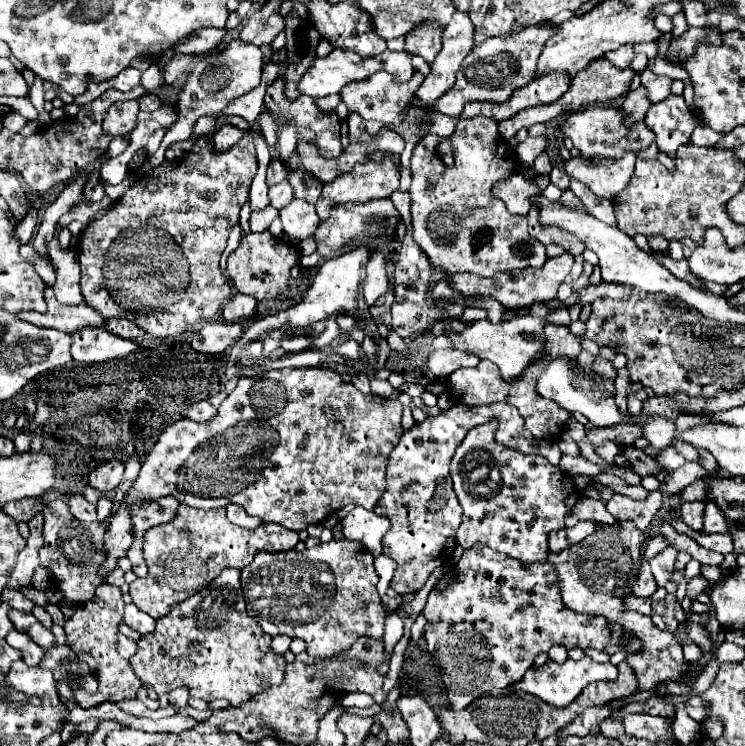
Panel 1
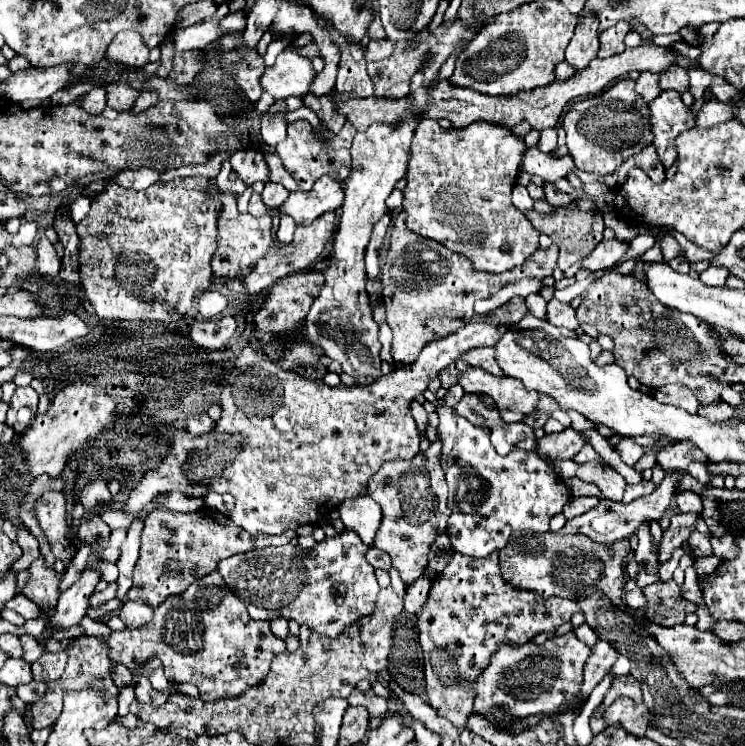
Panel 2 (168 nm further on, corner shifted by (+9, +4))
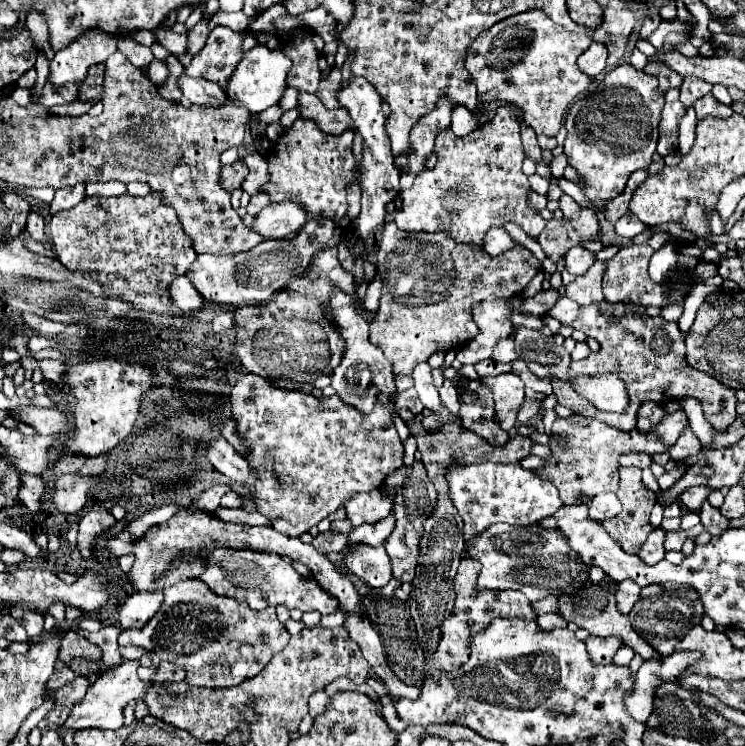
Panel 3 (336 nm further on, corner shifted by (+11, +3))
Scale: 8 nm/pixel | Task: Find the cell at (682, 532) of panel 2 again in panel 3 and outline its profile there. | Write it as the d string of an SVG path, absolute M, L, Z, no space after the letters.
M655 529L647 541L641 545L637 557L641 557L641 561L645 561L645 565L655 565L665 557L665 549L663 549L663 539L665 539L665 531L663 529Z

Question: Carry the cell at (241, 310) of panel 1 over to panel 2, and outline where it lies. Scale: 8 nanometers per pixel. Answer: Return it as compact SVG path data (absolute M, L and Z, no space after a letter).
M209 290L209 292L203 292L197 296L197 310L205 318L213 318L213 316L221 314L227 306L229 306L229 300L217 290Z

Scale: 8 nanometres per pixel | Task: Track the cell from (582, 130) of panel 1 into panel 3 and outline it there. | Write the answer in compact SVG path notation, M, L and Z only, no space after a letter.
M623 63L611 69L597 89L579 97L565 115L567 139L563 145L563 153L567 155L567 163L577 171L579 183L585 185L583 193L601 203L609 203L619 193L623 193L627 179L637 169L647 169L651 165L651 157L657 147L657 125L661 119L661 105L665 103L665 95L657 89L657 77L649 77L643 71L637 71L633 65Z

